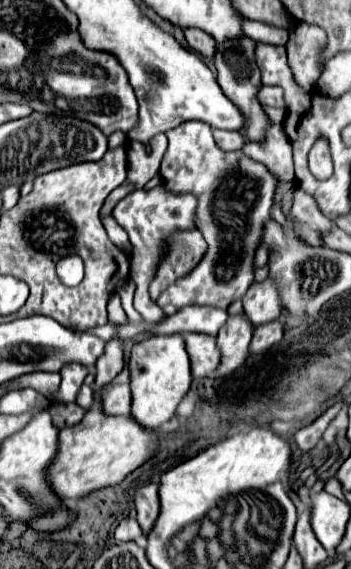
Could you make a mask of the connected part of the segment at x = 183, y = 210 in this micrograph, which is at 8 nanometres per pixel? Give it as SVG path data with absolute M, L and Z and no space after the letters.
M158 185L150 191L138 189L114 207L114 219L128 233L130 243L134 247L134 257L132 257L132 267L130 267L130 279L136 283L134 309L142 315L144 321L156 323L164 317L164 311L150 299L148 287L154 279L156 265L160 265L160 261L166 255L168 239L178 231L196 229L196 205L198 205L196 195L176 195L176 193L166 191L162 185Z

